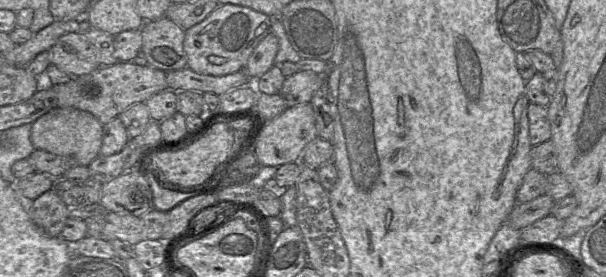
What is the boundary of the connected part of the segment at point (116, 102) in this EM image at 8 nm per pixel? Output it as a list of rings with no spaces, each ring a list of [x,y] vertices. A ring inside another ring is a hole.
[[[118,61],[110,66],[101,66],[91,73],[72,77],[68,83],[53,85],[52,89],[56,93],[58,107],[86,111],[96,117],[102,125],[106,125],[131,105],[145,102],[169,88],[165,71],[152,66]]]

